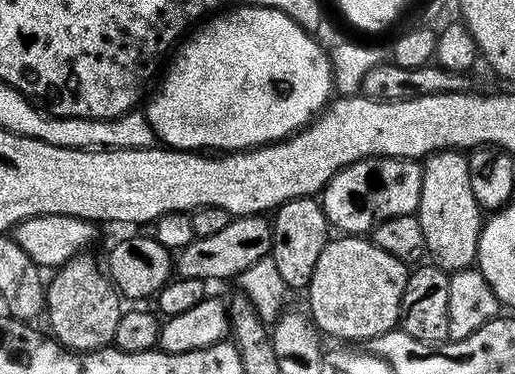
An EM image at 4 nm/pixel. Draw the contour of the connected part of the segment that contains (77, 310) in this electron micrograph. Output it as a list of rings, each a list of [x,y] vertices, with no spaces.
[[[77,254],[61,267],[57,269],[53,274],[54,277],[49,277],[48,283],[45,285],[45,309],[44,316],[50,319],[50,328],[52,331],[53,339],[57,340],[59,345],[63,349],[73,350],[76,352],[93,352],[100,348],[105,348],[107,346],[113,345],[114,335],[116,334],[116,322],[120,322],[122,313],[124,311],[124,300],[123,297],[119,296],[117,290],[114,289],[114,284],[111,282],[109,276],[105,275],[103,269],[100,267],[99,261],[98,264],[93,260],[92,257],[88,256],[89,254]]]

